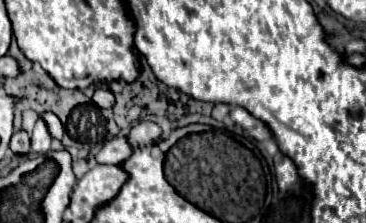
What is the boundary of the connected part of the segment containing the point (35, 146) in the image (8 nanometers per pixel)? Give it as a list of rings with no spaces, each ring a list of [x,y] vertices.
[[[37,120],[33,134],[31,134],[31,150],[35,154],[45,154],[51,148],[51,134],[47,132],[47,126],[43,124],[43,120]]]

